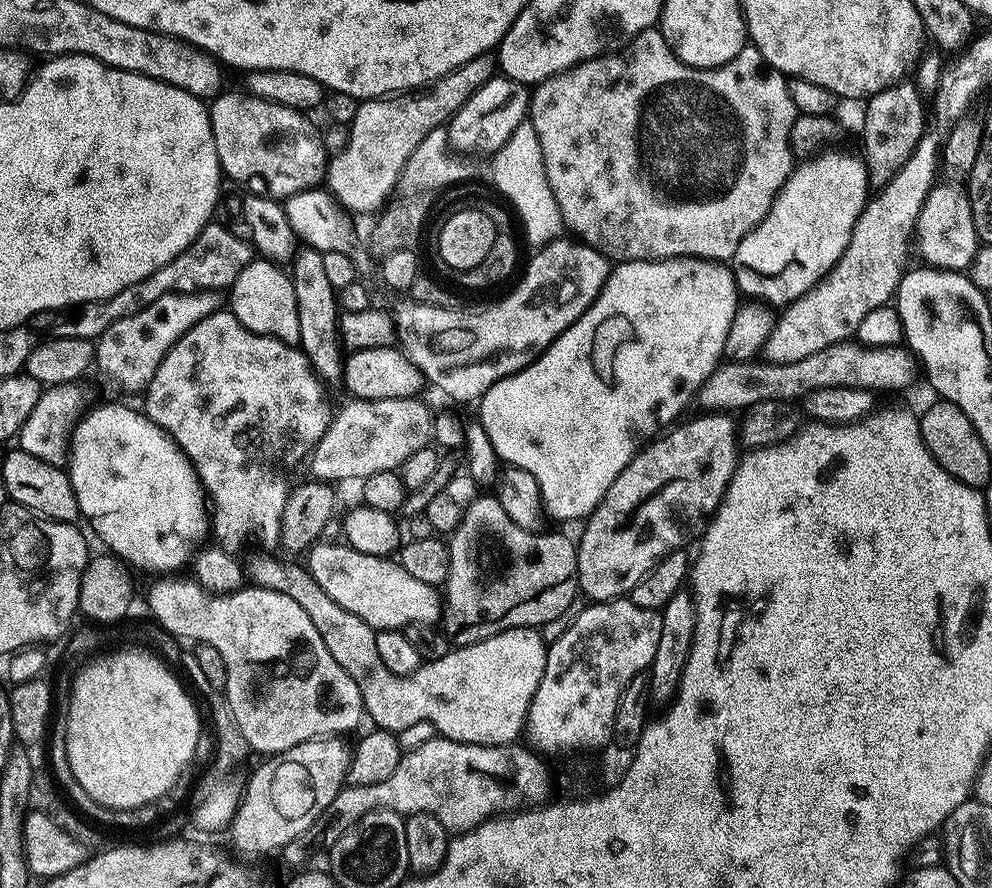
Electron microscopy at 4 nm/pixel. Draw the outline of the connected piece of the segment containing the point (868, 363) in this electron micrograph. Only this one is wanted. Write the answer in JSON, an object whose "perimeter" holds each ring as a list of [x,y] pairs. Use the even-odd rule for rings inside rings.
{"perimeter":[[[843,340],[840,344],[798,362],[724,362],[715,368],[698,390],[698,404],[708,414],[736,414],[758,402],[771,400],[799,401],[819,388],[866,388],[873,394],[900,392],[918,376],[918,361],[907,347],[866,348],[859,342]],[[797,399],[797,400],[796,400]],[[737,411],[737,412],[736,412]]]}

